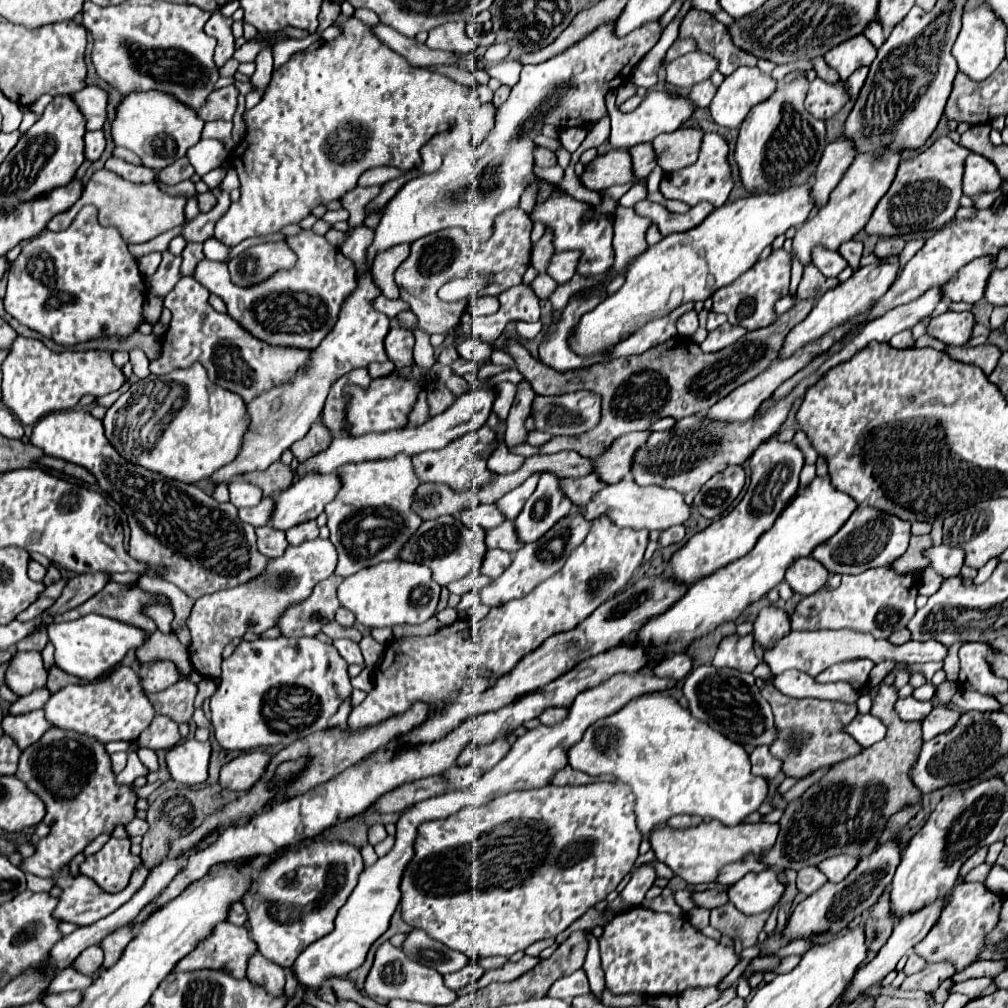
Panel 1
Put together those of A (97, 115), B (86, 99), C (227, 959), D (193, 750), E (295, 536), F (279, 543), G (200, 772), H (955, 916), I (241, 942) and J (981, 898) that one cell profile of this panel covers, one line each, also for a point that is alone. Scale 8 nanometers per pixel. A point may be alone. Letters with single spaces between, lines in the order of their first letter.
A B
C I
D G
E
F
H J

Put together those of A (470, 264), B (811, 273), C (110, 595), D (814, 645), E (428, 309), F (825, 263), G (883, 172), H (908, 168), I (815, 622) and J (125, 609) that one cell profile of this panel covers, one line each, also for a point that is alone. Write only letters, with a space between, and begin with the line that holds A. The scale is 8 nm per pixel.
A E
B
C J
D
F
G
H
I

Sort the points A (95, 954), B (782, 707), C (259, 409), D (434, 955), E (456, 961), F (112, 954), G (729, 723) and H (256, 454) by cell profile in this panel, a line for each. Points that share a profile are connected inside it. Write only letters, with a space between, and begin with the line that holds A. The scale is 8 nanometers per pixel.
A
B
C H
D E
F
G

